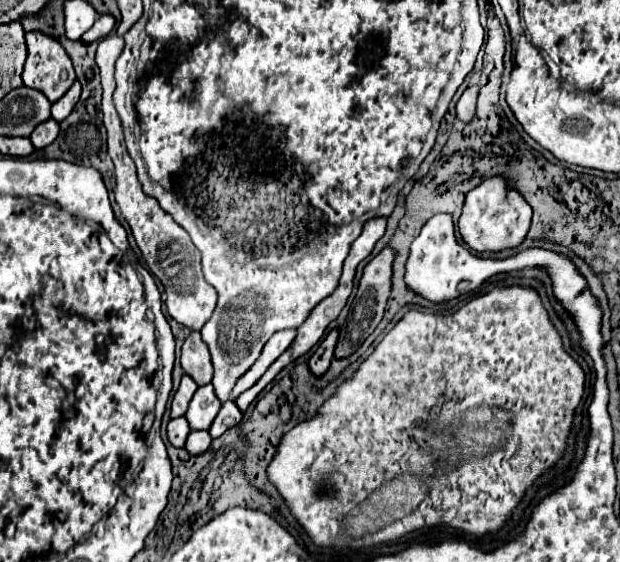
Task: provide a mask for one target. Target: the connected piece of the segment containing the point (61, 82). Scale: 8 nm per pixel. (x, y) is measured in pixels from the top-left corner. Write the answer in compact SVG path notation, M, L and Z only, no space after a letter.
M39 30L27 32L27 52L23 84L43 92L51 102L57 102L75 82L71 58L59 40Z

